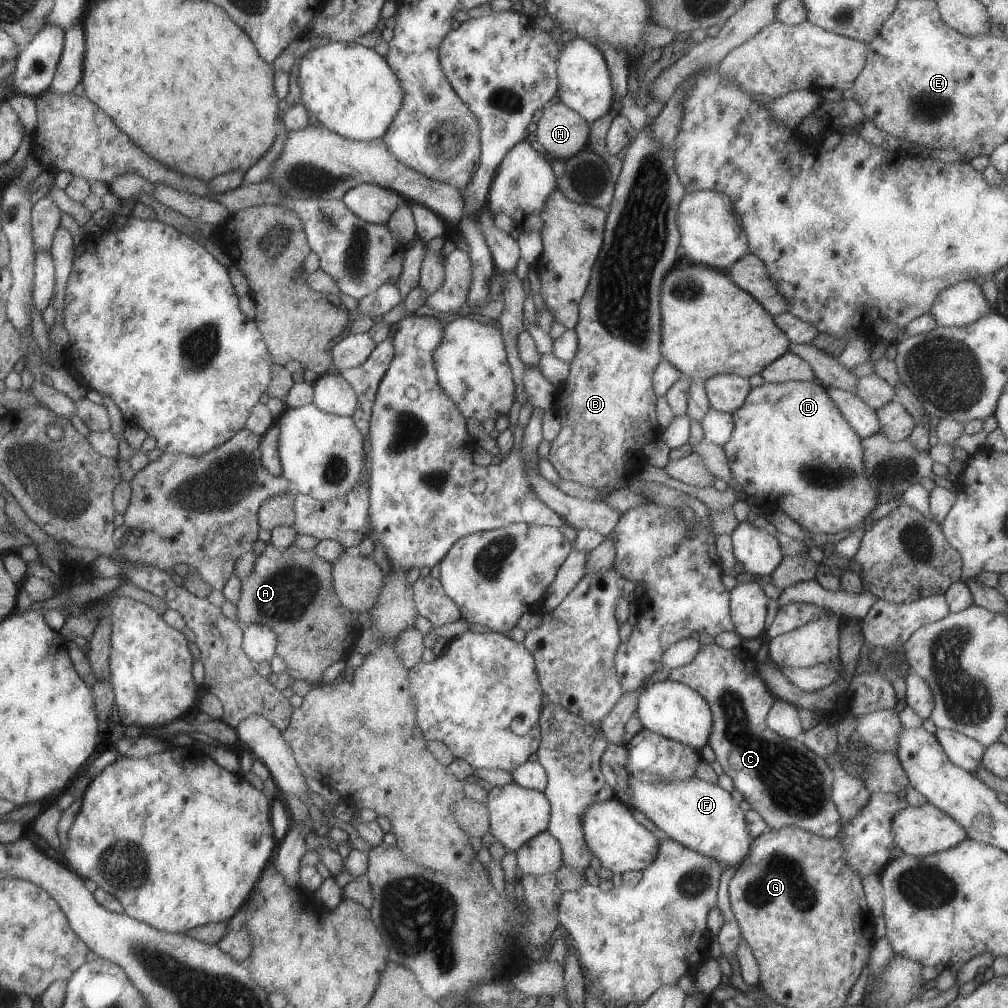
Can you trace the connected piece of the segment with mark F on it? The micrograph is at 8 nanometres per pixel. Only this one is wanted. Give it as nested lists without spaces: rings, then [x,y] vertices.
[[[635,776],[628,777],[627,790],[631,794],[628,807],[643,813],[668,838],[697,854],[713,858],[724,869],[743,862],[752,838],[745,824],[745,814],[729,792],[696,777],[683,782],[653,784],[639,782]]]

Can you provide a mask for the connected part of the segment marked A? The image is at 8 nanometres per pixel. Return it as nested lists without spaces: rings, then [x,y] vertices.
[[[265,543],[265,548],[263,548],[263,553],[255,556],[255,561],[253,562],[253,570],[249,572],[243,580],[240,581],[240,594],[239,600],[235,602],[236,615],[235,618],[237,622],[241,624],[259,624],[261,626],[267,626],[269,630],[273,630],[273,634],[277,638],[277,644],[275,644],[275,655],[279,656],[283,662],[285,662],[285,668],[287,668],[286,673],[293,679],[305,680],[309,682],[312,686],[320,685],[321,674],[323,670],[329,667],[334,662],[339,660],[347,660],[353,650],[353,642],[358,638],[361,629],[357,623],[358,614],[353,611],[347,611],[343,606],[340,606],[339,600],[336,599],[336,594],[334,592],[334,587],[332,584],[331,566],[329,563],[324,562],[321,558],[318,558],[312,550],[302,550],[297,548],[295,545],[290,545],[288,548],[275,548],[270,543]]]

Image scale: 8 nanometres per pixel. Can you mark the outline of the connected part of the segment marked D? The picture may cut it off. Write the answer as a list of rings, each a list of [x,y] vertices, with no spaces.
[[[815,380],[789,381],[785,383],[764,382],[759,387],[751,388],[743,405],[737,408],[730,416],[733,420],[733,431],[722,447],[725,458],[727,458],[729,472],[733,476],[733,480],[735,480],[735,484],[737,484],[737,489],[741,490],[746,497],[751,497],[764,514],[772,510],[781,511],[797,523],[801,529],[820,535],[836,534],[842,531],[849,531],[851,535],[861,535],[866,529],[873,526],[873,523],[871,525],[869,523],[870,514],[877,506],[876,499],[880,493],[877,488],[871,486],[871,482],[869,482],[871,478],[868,478],[867,470],[863,468],[863,448],[861,448],[860,440],[871,436],[871,434],[879,433],[879,420],[875,411],[866,406],[855,394],[839,388],[824,388]]]

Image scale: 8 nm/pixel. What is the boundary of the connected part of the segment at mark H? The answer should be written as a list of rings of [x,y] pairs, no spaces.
[[[562,103],[547,104],[535,124],[537,142],[550,159],[565,160],[588,146],[589,125]]]

